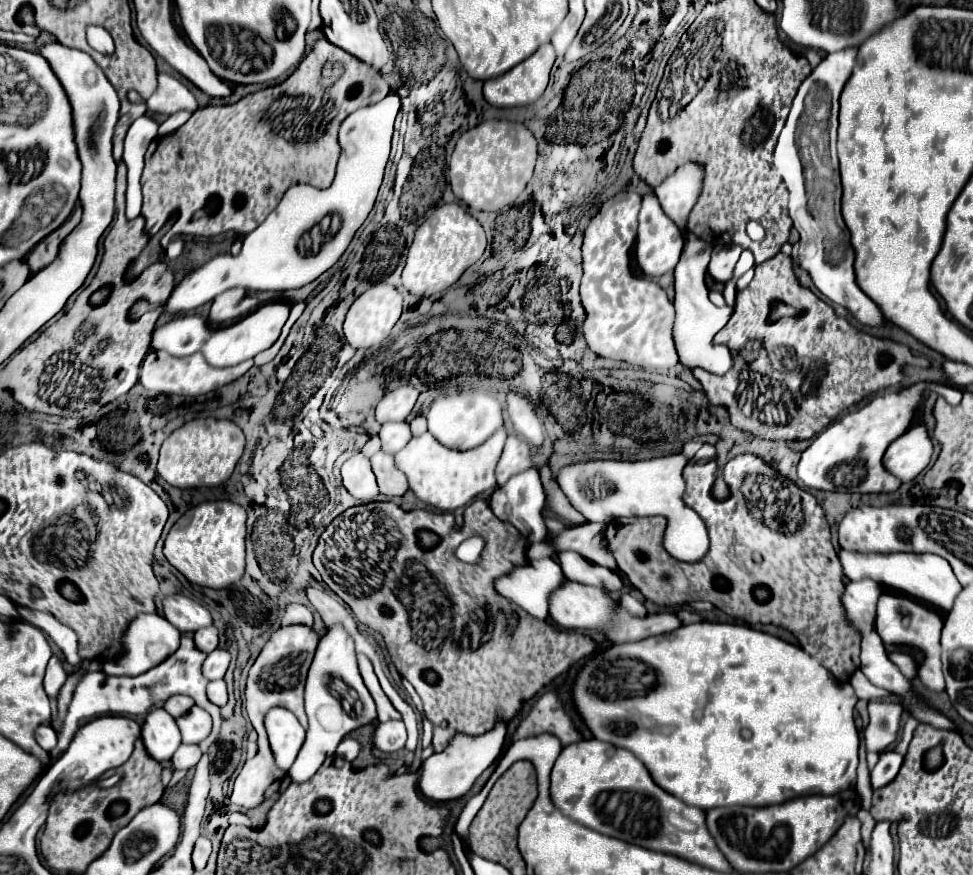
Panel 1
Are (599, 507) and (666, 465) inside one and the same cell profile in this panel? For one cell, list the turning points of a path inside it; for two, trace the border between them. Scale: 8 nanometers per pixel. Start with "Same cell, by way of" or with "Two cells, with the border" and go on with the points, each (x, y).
Same cell, by way of (660, 468)

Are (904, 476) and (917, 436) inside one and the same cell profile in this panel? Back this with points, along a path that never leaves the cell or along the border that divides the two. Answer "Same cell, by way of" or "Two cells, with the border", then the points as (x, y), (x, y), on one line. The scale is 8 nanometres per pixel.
Same cell, by way of (913, 456)

